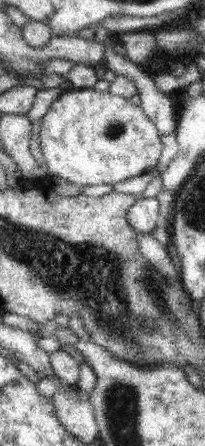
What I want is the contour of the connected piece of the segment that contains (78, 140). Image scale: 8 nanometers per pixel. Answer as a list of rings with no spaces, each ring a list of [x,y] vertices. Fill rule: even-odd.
[[[95,89],[64,90],[42,118],[40,139],[50,177],[66,179],[78,186],[114,185],[136,175],[152,173],[163,152],[163,141],[159,129],[140,105],[130,103],[128,98]]]

